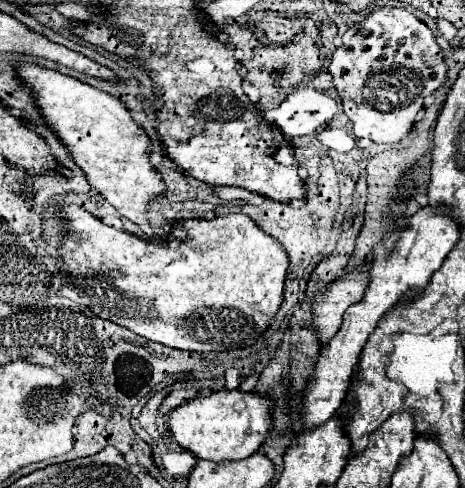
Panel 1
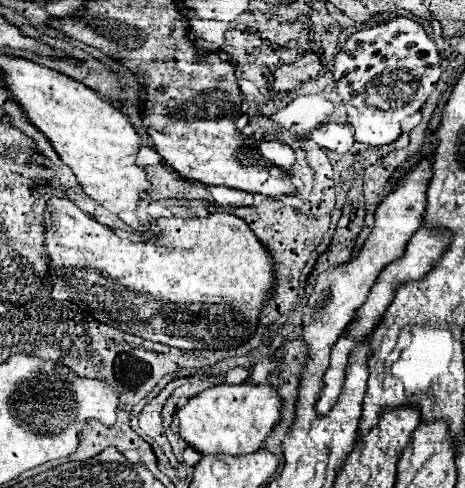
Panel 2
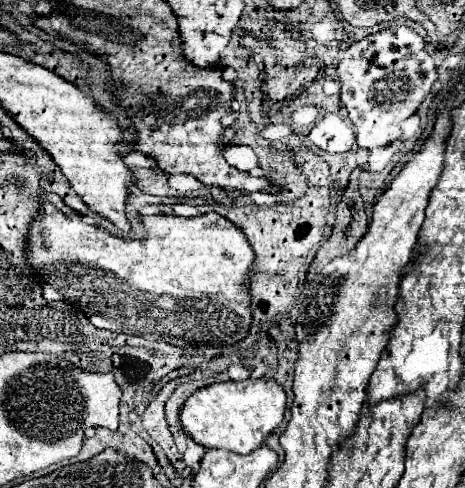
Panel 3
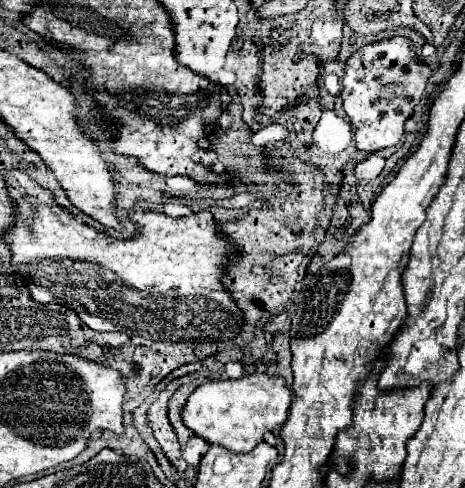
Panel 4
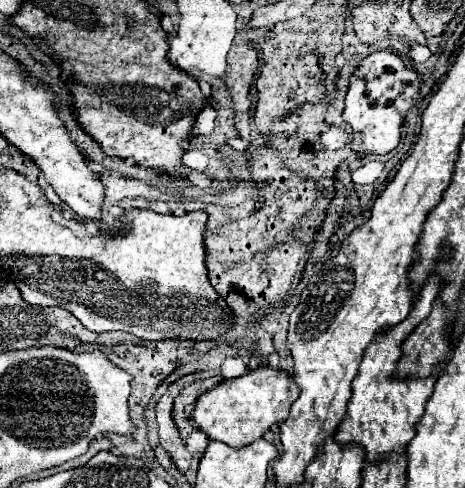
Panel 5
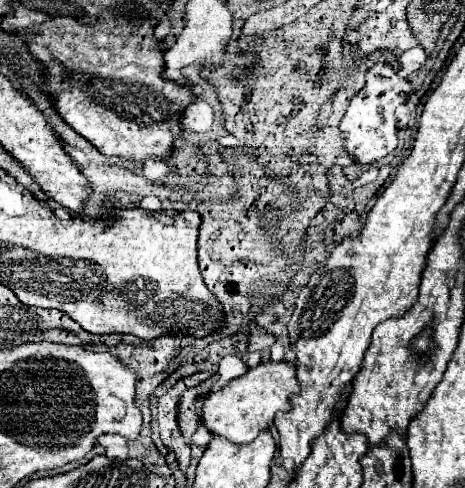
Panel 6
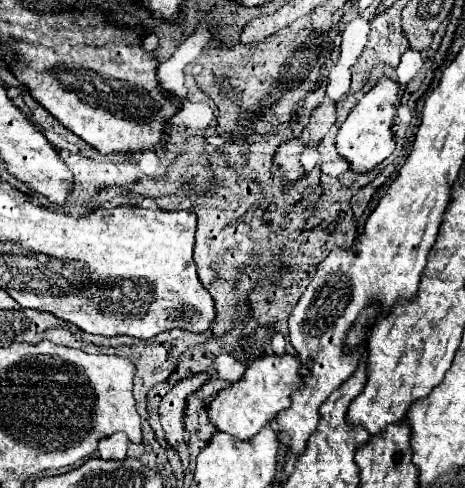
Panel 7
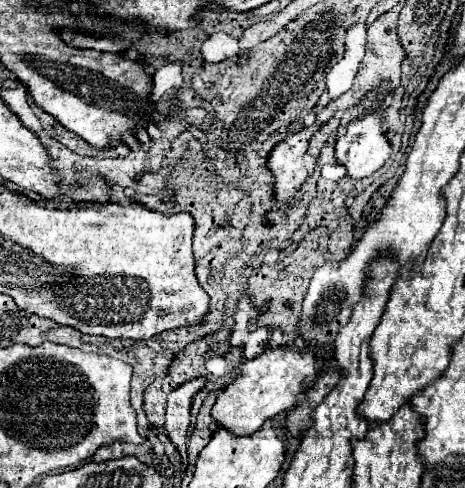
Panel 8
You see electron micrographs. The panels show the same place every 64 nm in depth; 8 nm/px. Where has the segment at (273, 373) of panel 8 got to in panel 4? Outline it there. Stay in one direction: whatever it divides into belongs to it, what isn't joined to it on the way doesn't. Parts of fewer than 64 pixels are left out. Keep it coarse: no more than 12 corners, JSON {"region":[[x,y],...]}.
{"region":[[276,374],[194,390],[184,424],[250,452],[282,426],[294,392]]}

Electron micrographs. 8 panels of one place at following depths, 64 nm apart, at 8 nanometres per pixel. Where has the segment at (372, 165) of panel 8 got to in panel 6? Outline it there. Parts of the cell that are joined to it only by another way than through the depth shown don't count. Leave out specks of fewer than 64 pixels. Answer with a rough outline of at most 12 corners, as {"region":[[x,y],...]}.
{"region":[[376,64],[352,98],[340,132],[358,164],[398,144],[396,108],[412,86]]}

